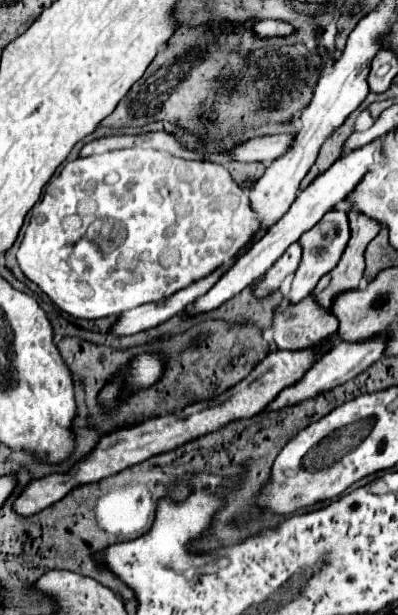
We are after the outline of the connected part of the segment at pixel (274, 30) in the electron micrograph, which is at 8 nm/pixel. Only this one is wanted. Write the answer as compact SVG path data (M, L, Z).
M257 18L253 20L253 32L257 38L267 40L267 38L277 38L277 36L291 36L295 34L295 26L283 20L273 20L273 18Z

